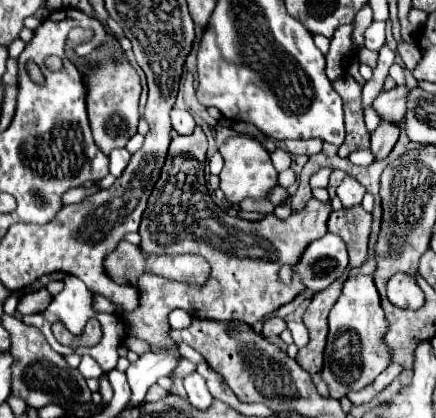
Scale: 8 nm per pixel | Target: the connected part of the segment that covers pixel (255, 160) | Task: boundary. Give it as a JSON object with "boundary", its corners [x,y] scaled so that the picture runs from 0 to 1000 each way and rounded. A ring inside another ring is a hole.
{"boundary":[[[534,325],[521,330],[516,344],[502,354],[516,397],[502,416],[507,426],[507,455],[516,459],[521,478],[534,488],[548,488],[557,474],[612,474],[612,459],[635,445],[635,407],[622,392],[617,364],[571,325]]]}

